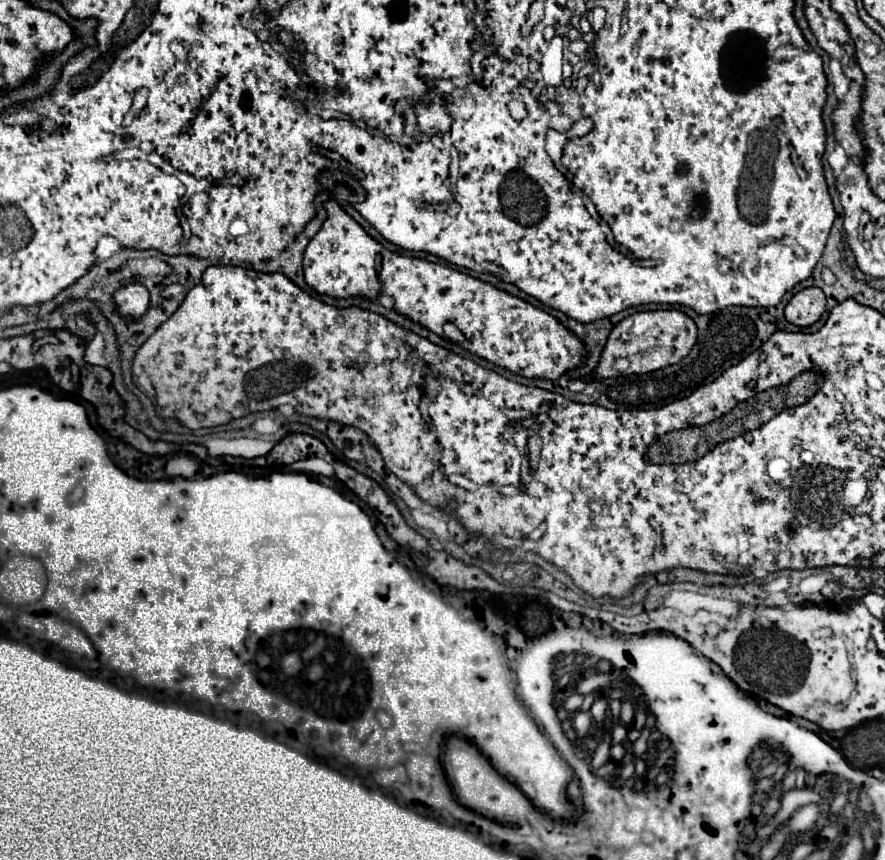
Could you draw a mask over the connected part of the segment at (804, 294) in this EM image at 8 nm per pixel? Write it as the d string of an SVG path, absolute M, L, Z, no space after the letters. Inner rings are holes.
M808 287L798 291L786 305L786 321L798 327L814 325L826 311L826 295L820 287Z

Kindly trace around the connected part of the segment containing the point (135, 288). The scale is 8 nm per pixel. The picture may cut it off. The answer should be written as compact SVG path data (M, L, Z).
M132 283L132 285L122 287L122 289L116 291L118 309L128 319L144 315L146 309L148 309L148 301L150 301L148 289L144 285L140 285L140 283Z

